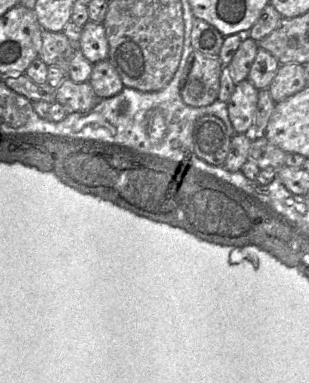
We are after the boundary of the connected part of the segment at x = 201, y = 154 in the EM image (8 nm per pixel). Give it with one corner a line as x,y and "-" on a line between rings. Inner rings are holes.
205,115
195,122
194,152
203,161
214,166
224,166
230,143
231,136
228,134
224,122
218,117

